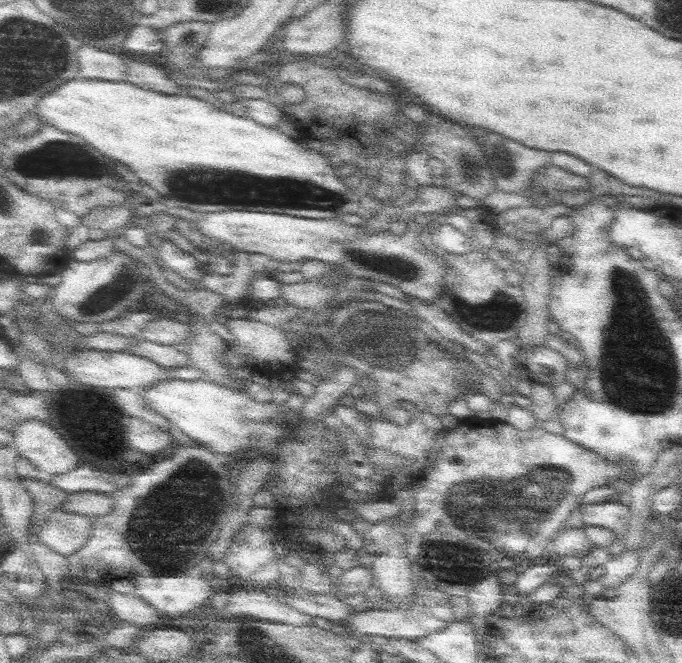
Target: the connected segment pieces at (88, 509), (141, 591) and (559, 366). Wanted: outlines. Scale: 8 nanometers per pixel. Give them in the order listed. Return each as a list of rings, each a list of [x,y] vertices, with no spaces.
[[[76,492],[76,494],[70,494],[70,498],[63,502],[64,508],[62,504],[60,508],[82,516],[100,517],[110,514],[114,503],[110,496],[100,492]]]
[[[182,572],[176,576],[146,576],[146,578],[134,578],[136,586],[124,586],[134,588],[135,593],[143,598],[148,604],[151,604],[159,612],[166,612],[166,616],[170,618],[178,618],[184,616],[196,608],[202,606],[212,606],[211,604],[204,604],[206,600],[212,598],[212,580],[202,578],[202,575],[195,575],[194,572]]]
[[[544,344],[529,350],[525,358],[526,367],[528,366],[534,372],[535,379],[548,382],[554,387],[566,381],[569,362],[560,352],[552,350]]]

